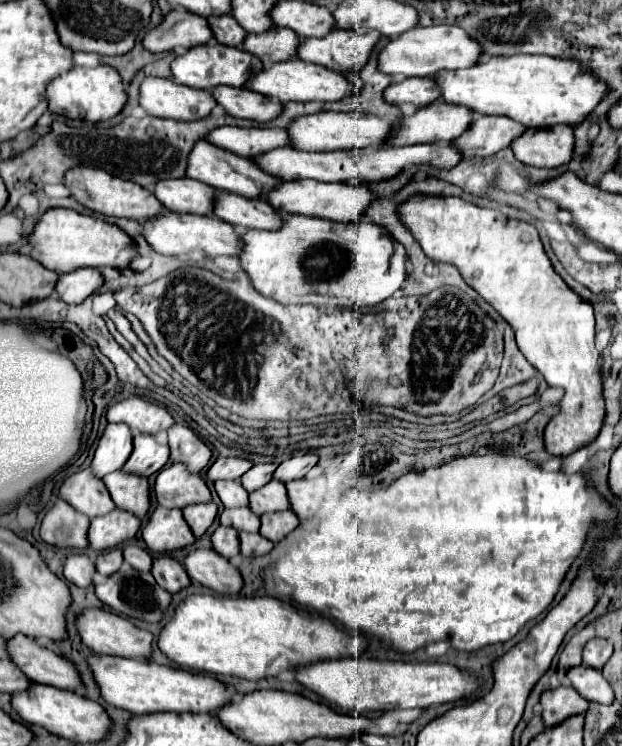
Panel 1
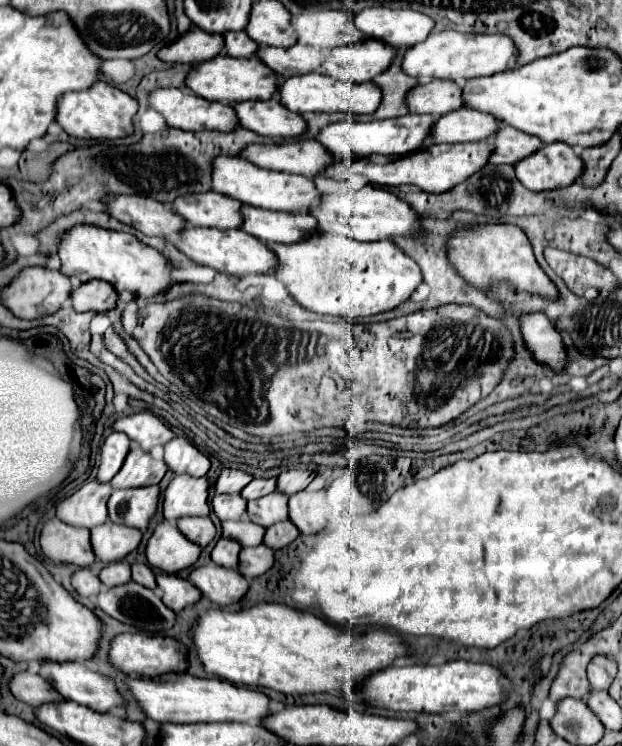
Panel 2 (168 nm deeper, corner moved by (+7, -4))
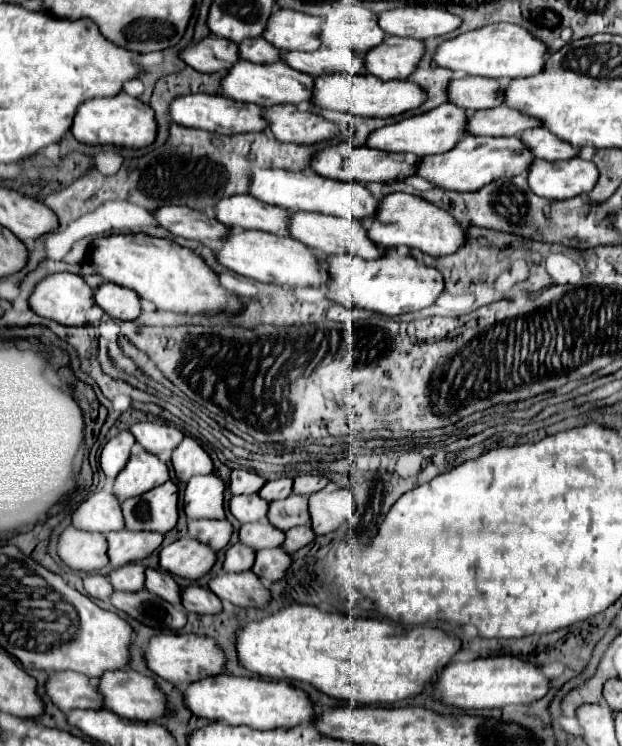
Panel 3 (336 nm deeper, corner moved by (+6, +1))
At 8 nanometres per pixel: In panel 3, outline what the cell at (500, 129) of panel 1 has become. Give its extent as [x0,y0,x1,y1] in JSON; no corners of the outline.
[521,126,579,160]

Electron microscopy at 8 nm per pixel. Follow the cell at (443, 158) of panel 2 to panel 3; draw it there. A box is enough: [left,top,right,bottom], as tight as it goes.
[417,136,533,192]

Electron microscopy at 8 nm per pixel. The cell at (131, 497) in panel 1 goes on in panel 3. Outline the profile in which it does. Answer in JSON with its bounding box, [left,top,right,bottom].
[121,480,177,534]

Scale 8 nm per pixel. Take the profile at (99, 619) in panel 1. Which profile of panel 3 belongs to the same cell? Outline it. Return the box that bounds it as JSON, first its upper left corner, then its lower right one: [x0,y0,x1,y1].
[143,634,225,688]

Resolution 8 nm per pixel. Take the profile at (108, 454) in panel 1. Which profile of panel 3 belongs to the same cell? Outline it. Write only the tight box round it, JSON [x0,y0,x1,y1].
[101,430,135,478]

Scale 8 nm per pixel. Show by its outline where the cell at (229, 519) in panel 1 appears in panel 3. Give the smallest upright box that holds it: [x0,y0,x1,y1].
[239,522,285,550]

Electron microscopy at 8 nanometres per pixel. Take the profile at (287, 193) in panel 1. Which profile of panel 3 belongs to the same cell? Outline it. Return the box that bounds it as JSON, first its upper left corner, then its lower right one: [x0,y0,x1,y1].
[365,192,465,256]

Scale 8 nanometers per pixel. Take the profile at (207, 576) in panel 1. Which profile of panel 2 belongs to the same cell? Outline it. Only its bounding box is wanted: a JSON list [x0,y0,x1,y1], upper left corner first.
[190,563,248,607]

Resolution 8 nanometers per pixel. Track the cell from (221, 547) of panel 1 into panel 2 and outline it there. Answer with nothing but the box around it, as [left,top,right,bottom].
[212,539,240,569]

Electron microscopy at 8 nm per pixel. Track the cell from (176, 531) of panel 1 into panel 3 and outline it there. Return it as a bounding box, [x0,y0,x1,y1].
[159,536,215,580]

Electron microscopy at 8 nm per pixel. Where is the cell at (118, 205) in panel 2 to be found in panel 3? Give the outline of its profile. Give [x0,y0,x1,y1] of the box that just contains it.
[153,206,229,240]

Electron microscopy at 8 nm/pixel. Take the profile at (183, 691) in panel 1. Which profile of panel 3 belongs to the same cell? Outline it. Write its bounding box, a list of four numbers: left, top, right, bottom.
[181,674,313,730]

